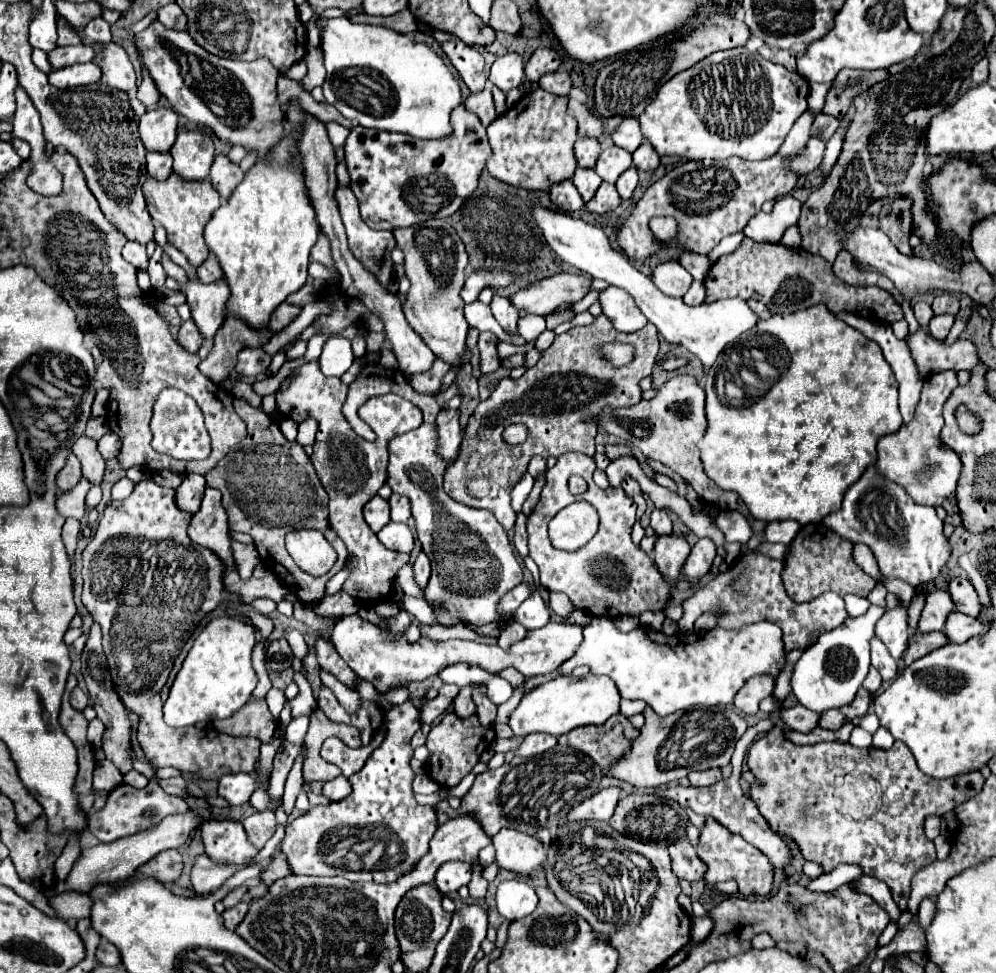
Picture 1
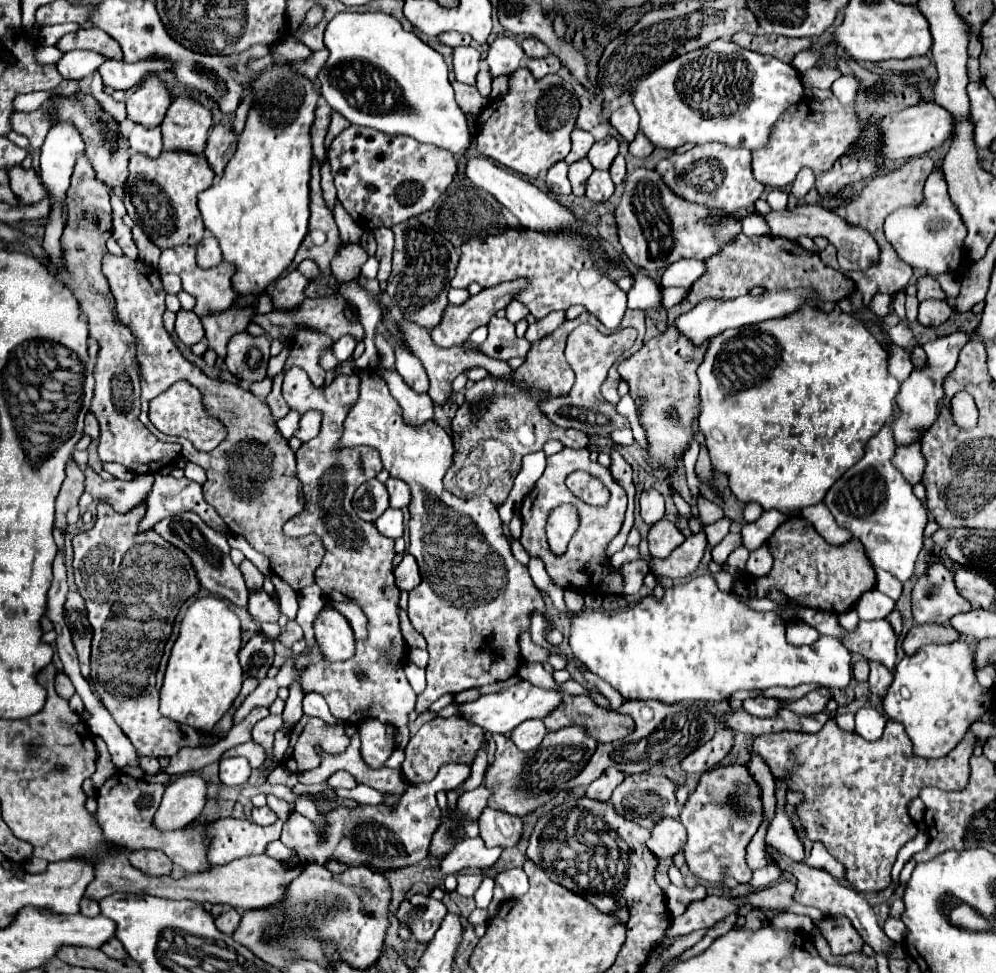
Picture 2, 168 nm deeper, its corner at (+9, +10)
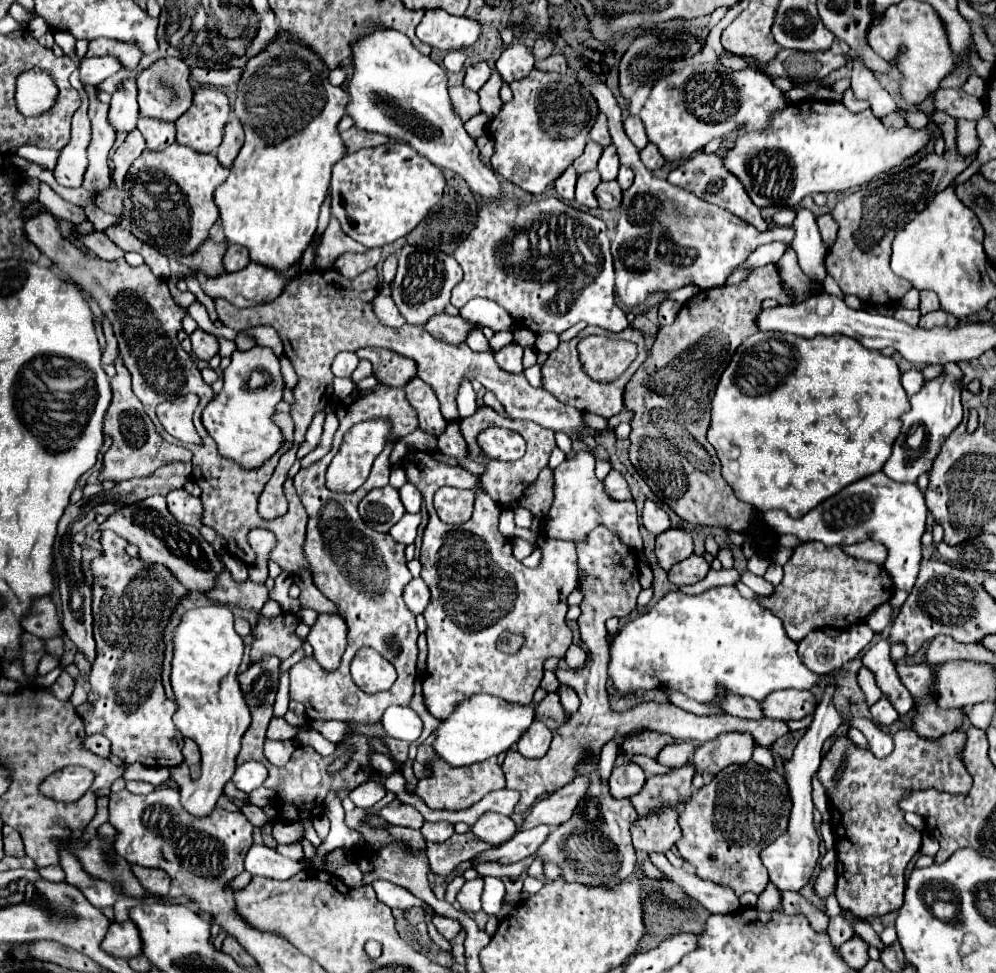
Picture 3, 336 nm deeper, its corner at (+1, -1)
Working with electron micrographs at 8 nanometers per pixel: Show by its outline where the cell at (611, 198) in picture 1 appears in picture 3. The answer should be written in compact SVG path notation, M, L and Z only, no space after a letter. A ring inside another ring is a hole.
M611 180L611 182L601 182L601 184L595 188L595 196L597 196L599 208L603 208L603 210L613 210L613 208L619 208L623 192L621 192L617 180Z

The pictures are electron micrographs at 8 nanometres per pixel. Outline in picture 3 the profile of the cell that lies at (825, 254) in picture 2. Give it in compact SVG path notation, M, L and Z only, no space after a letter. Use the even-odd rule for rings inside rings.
M935 112L933 122L943 130L947 148L945 156L929 154L913 168L907 168L893 176L875 178L869 184L861 186L859 192L837 202L837 206L833 208L831 216L839 224L839 232L835 244L827 252L825 264L827 272L835 278L843 294L853 294L863 302L873 305L888 305L897 304L912 288L909 281L891 272L889 258L891 258L893 236L929 204L931 200L929 194L937 194L939 190L943 190L947 184L955 180L955 176L959 176L975 160L975 156L963 158L957 154L955 120L949 114ZM861 236L875 236L875 245L869 246L869 242Z

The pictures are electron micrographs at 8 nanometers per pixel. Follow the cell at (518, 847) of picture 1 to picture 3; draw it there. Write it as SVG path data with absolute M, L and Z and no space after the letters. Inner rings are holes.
M485 812L471 828L471 832L487 842L487 844L493 844L493 846L499 846L507 840L511 840L517 832L517 826L515 822L505 816L505 814L495 814L495 812Z

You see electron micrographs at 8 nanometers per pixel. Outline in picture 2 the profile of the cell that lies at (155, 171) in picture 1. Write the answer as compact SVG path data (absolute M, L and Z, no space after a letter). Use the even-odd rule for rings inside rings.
M143 125L133 127L131 135L129 135L129 145L133 151L149 155L149 157L159 157L159 153L163 151L163 141L161 141L161 129L145 129Z

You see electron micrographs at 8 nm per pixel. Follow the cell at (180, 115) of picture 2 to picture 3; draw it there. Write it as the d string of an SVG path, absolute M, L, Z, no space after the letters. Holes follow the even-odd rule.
M197 88L191 108L175 122L177 144L189 146L197 152L217 150L227 118L227 96L217 88Z

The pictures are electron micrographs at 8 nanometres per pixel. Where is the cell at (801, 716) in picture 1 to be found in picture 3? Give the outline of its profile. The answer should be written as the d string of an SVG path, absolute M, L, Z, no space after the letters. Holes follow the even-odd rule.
M725 696L725 700L719 706L731 716L739 716L739 718L747 718L747 720L763 718L761 702L751 700L749 696Z

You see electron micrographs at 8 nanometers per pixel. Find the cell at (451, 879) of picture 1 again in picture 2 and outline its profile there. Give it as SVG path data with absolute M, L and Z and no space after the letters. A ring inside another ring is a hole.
M463 837L459 845L455 845L445 859L441 861L441 869L447 875L461 871L463 867L491 867L503 853L503 847L485 847L481 837Z

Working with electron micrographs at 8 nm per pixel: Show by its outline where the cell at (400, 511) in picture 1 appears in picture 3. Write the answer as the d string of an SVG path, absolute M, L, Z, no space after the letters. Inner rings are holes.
M405 484L399 488L401 502L409 514L417 514L421 510L421 494L413 484Z

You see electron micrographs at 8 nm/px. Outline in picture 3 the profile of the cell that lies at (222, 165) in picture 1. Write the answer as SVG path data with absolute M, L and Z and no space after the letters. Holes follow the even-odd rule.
M231 118L225 126L223 142L217 150L217 160L225 166L231 168L235 156L239 154L239 148L243 146L243 126L239 124L239 118Z

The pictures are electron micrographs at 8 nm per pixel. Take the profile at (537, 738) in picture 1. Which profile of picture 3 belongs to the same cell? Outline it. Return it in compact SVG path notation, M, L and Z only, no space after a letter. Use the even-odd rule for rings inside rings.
M533 722L527 734L517 742L519 752L525 758L539 758L545 756L551 744L551 730L543 722Z

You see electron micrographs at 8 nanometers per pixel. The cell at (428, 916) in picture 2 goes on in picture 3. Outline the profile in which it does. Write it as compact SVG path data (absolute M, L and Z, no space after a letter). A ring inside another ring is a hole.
M433 914L431 922L435 924L437 932L443 934L447 940L453 940L457 936L457 932L461 930L461 924L457 920L451 920L451 918L445 918L445 916L439 916L439 914Z

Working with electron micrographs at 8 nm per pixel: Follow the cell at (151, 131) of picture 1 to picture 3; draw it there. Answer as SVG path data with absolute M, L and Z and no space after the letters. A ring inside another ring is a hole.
M163 58L143 70L137 78L139 84L139 110L141 116L151 116L163 122L175 122L193 100L193 90L189 86L189 66L177 58Z

